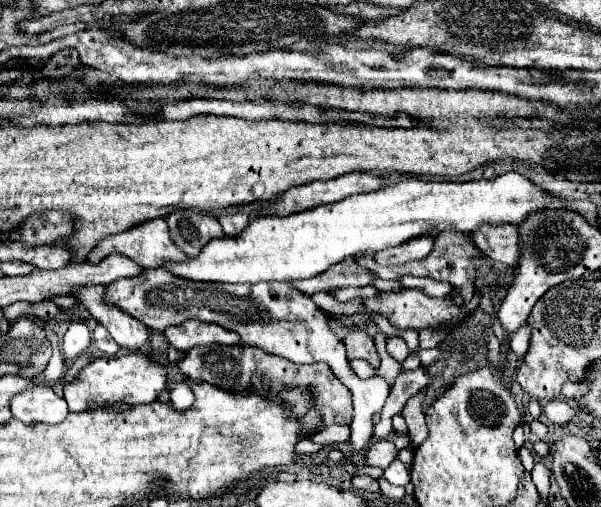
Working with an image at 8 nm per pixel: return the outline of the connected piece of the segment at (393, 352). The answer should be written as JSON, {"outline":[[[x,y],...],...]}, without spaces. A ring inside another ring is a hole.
{"outline":[[[388,338],[388,352],[390,352],[390,356],[394,356],[396,360],[404,360],[408,354],[410,354],[410,350],[408,350],[408,346],[406,346],[406,342],[402,340],[402,338]]]}

